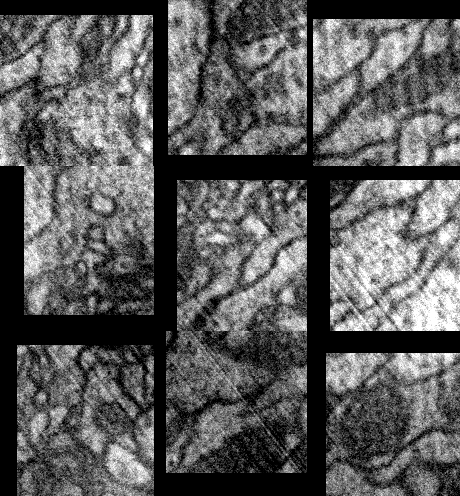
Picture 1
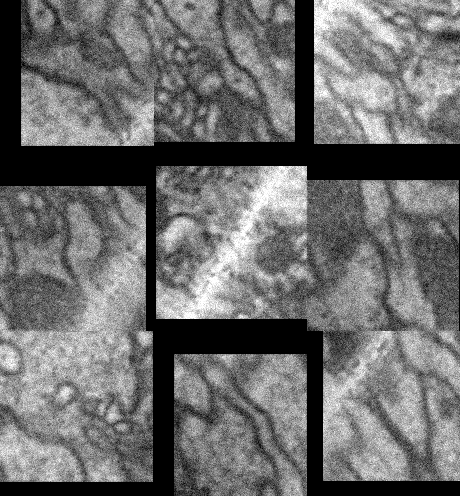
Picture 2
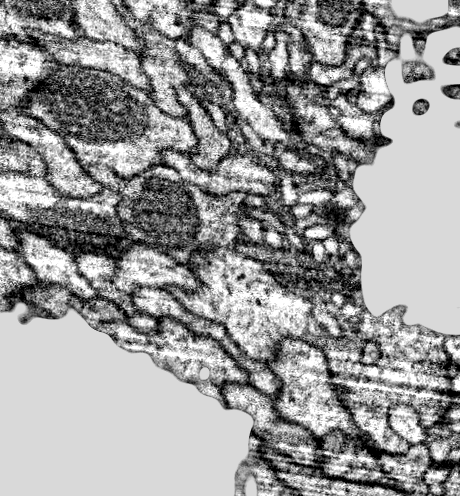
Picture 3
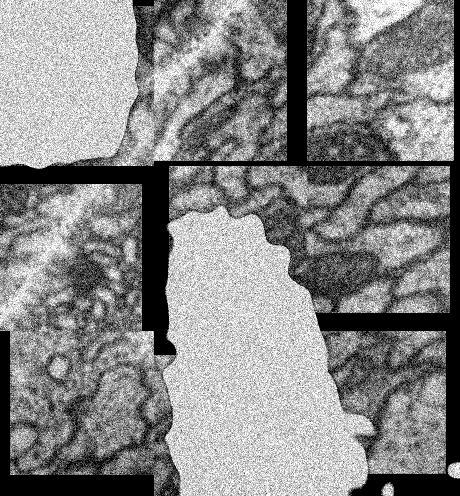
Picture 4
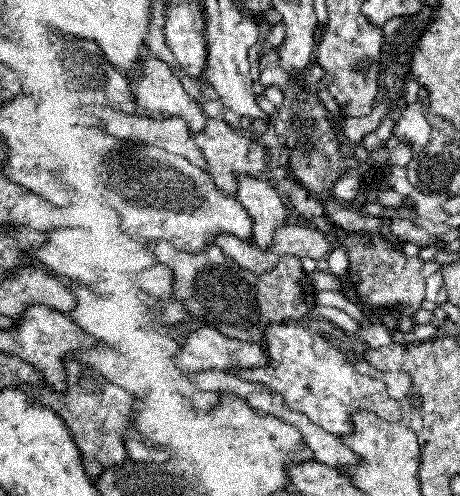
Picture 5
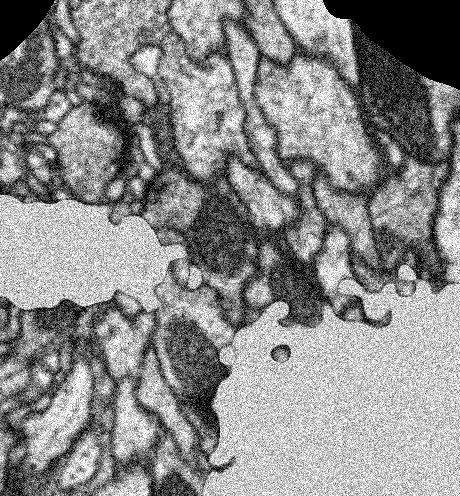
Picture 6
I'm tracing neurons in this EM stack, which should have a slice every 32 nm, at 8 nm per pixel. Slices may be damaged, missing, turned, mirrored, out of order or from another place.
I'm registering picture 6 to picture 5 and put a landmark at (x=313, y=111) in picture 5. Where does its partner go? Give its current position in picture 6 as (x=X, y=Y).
(x=33, y=321)

